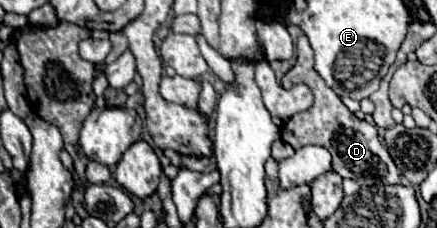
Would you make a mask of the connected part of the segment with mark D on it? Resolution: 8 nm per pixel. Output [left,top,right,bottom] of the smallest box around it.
[280,35,400,187]

